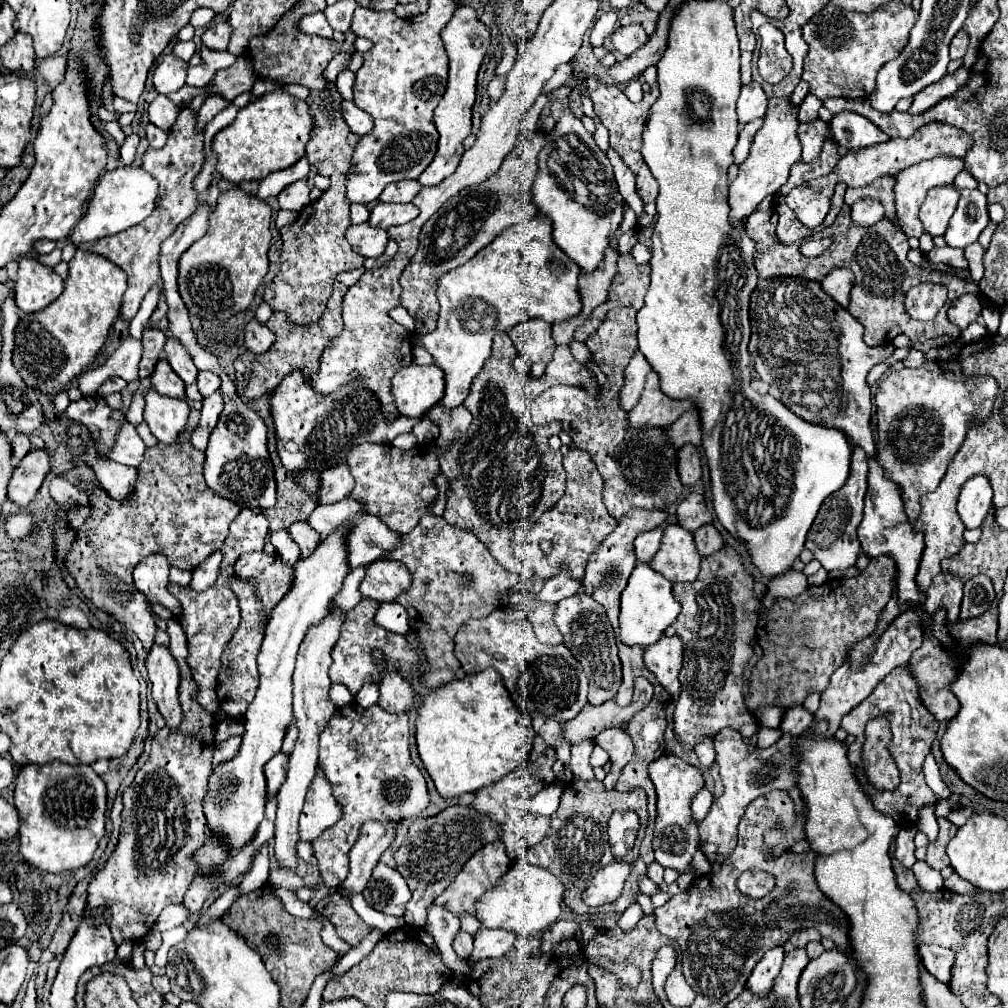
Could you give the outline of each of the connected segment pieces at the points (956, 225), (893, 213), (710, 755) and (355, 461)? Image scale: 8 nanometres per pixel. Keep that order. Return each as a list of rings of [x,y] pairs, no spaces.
[[[961,189],[959,205],[943,235],[949,247],[965,249],[979,239],[979,235],[989,223],[987,203],[987,195],[979,189]]]
[[[883,177],[877,179],[875,183],[871,183],[871,187],[863,187],[863,189],[847,189],[845,193],[845,203],[853,205],[859,199],[877,199],[885,211],[887,211],[887,219],[891,219],[893,223],[897,223],[897,209],[895,209],[895,177]]]
[[[705,737],[705,739],[699,739],[697,745],[695,745],[695,753],[699,755],[699,763],[703,769],[709,769],[715,761],[715,743],[713,743],[713,737]]]
[[[435,405],[431,411],[437,411],[437,421],[441,427],[441,435],[431,447],[413,447],[411,451],[397,449],[393,445],[371,445],[363,443],[355,447],[347,455],[347,465],[351,469],[351,475],[355,477],[355,489],[351,491],[351,497],[355,497],[359,503],[363,503],[363,509],[371,515],[379,517],[387,527],[409,533],[419,523],[419,519],[429,513],[429,505],[437,499],[439,489],[433,485],[433,477],[439,473],[439,455],[441,451],[447,451],[451,443],[455,443],[463,433],[469,429],[473,417],[471,413],[461,405],[455,407],[455,411],[445,411],[443,407]]]

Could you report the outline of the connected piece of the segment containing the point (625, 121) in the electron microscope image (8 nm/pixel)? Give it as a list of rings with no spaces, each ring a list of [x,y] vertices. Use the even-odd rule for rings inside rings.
[[[593,75],[587,77],[585,83],[587,83],[589,97],[591,97],[593,105],[595,105],[595,115],[597,115],[597,119],[609,129],[611,147],[623,157],[623,161],[625,161],[637,175],[637,191],[639,191],[639,196],[643,199],[644,205],[648,202],[654,202],[658,195],[659,185],[644,163],[640,148],[643,145],[643,129],[645,129],[645,123],[647,123],[647,115],[649,115],[651,105],[653,105],[653,103],[657,101],[657,97],[659,97],[659,89],[655,87],[655,89],[645,92],[640,102],[633,103],[633,101],[629,101],[629,99],[625,97],[625,93],[623,93],[617,85],[603,83],[603,81],[599,81],[599,79],[593,77]]]

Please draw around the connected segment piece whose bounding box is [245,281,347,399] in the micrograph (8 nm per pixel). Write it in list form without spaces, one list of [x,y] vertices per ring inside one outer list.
[[[339,281],[333,283],[333,293],[327,301],[327,309],[323,313],[323,317],[317,321],[317,323],[309,323],[309,325],[303,325],[303,327],[295,327],[293,323],[287,323],[287,319],[283,319],[283,315],[273,315],[269,321],[267,321],[267,327],[271,331],[275,331],[275,347],[271,347],[271,351],[267,355],[257,355],[255,361],[253,361],[253,373],[251,373],[251,379],[247,381],[247,389],[245,389],[245,395],[249,399],[253,397],[261,397],[263,393],[267,391],[273,391],[287,373],[295,371],[295,369],[301,369],[305,375],[313,375],[317,373],[317,367],[319,367],[319,357],[327,345],[327,341],[335,335],[341,333],[343,329],[343,319],[341,319],[341,301],[347,293],[347,287]]]

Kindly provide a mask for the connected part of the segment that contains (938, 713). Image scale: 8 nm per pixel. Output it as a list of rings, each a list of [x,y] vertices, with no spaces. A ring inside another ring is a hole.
[[[925,637],[923,647],[919,647],[919,651],[915,651],[915,655],[909,661],[909,667],[913,671],[913,675],[919,681],[921,687],[921,699],[927,705],[927,709],[939,719],[939,721],[949,721],[959,713],[959,699],[951,693],[951,683],[955,683],[961,663],[959,663],[959,655],[955,659],[955,653],[945,651],[945,647],[931,637]]]

